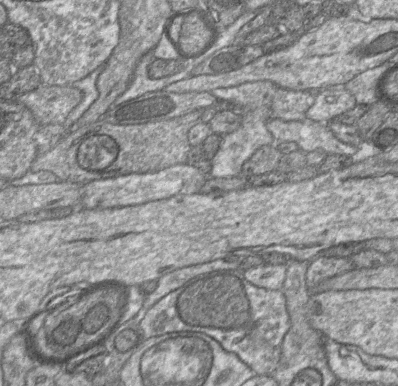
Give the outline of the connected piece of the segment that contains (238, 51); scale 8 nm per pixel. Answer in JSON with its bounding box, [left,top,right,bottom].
[191,44,264,75]

